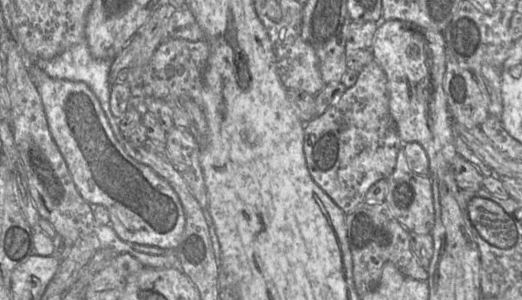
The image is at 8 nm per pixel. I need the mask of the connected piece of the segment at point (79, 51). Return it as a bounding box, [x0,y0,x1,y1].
[33,41,123,145]

